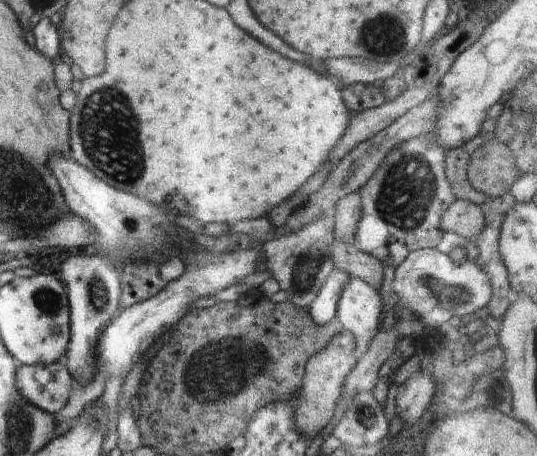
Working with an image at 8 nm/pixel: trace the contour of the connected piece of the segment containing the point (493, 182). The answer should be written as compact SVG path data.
M488 141L472 154L469 163L468 180L472 187L490 197L508 194L508 189L520 177L513 151L504 145L499 141Z

